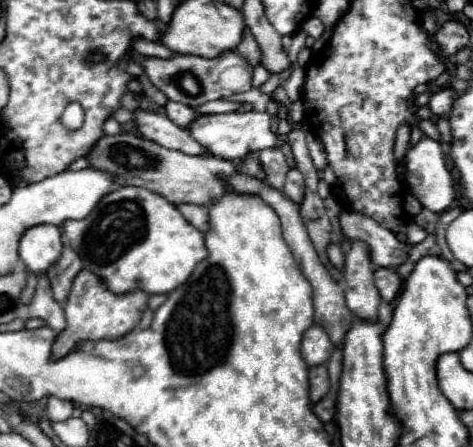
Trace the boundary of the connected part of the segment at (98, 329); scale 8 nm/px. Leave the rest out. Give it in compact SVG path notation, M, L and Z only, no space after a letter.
M87 269L79 271L79 275L73 281L67 301L63 303L67 327L55 337L53 347L51 347L51 359L59 361L59 359L67 357L67 353L75 351L77 343L81 343L81 341L101 341L101 339L113 341L113 339L125 337L139 325L145 309L147 309L147 293L145 291L115 295L107 289L107 285L97 275L93 275Z

